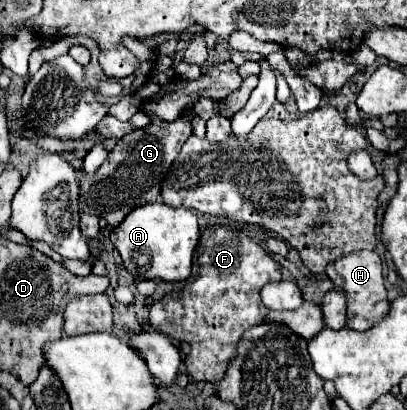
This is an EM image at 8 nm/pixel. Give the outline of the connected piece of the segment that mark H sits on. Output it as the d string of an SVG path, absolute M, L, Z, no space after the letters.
M353 252L335 262L331 262L325 274L333 280L335 286L347 292L347 326L353 330L367 330L371 328L389 306L387 290L381 274L381 258L375 252Z

